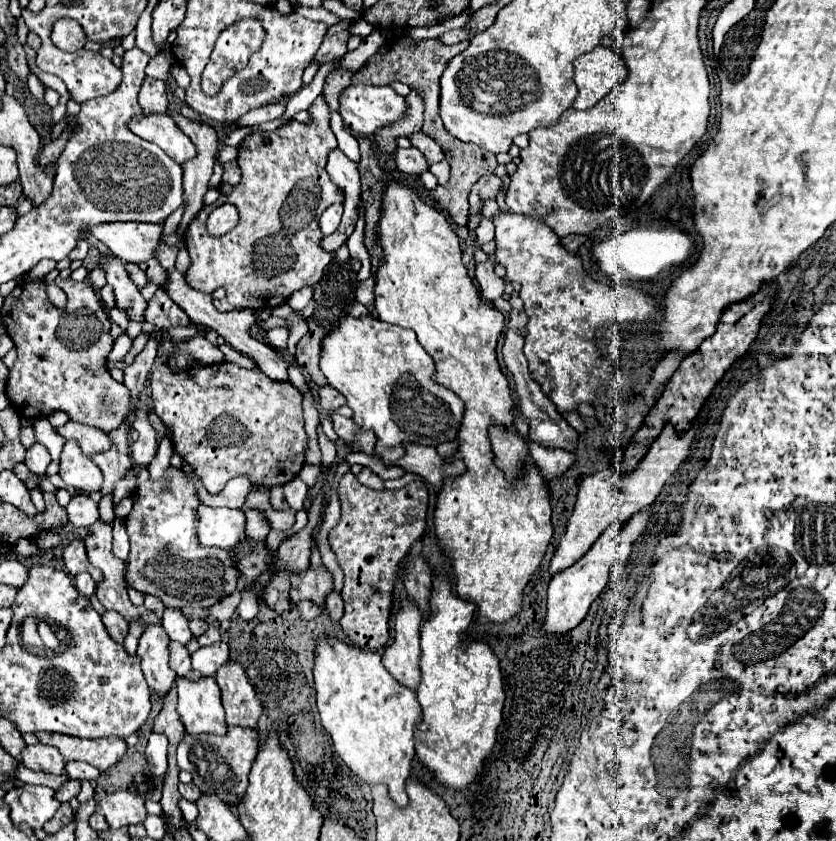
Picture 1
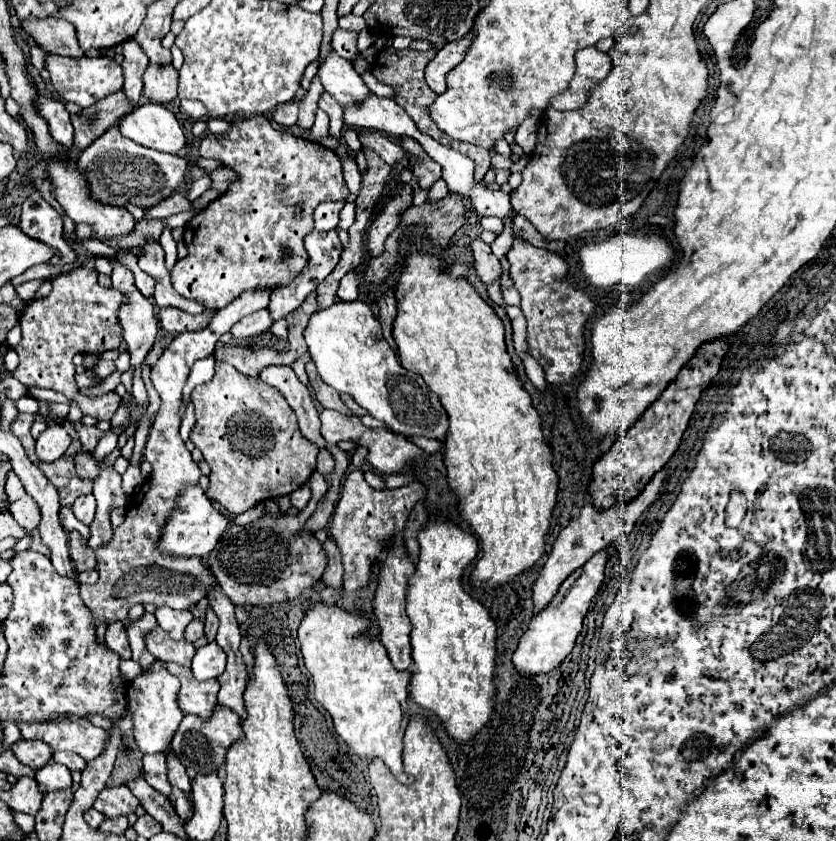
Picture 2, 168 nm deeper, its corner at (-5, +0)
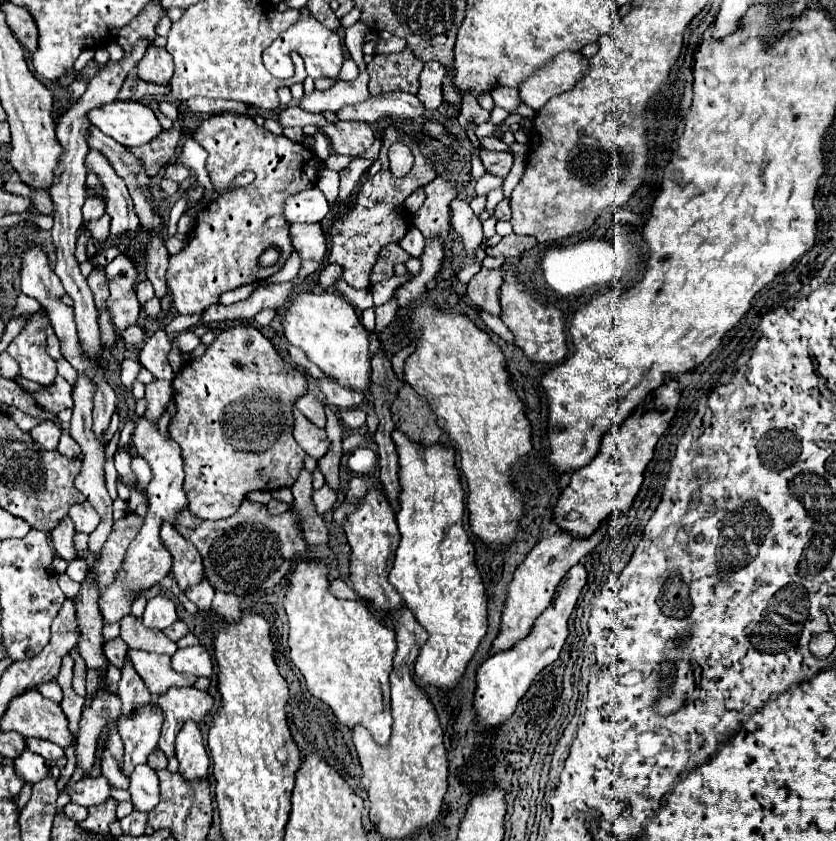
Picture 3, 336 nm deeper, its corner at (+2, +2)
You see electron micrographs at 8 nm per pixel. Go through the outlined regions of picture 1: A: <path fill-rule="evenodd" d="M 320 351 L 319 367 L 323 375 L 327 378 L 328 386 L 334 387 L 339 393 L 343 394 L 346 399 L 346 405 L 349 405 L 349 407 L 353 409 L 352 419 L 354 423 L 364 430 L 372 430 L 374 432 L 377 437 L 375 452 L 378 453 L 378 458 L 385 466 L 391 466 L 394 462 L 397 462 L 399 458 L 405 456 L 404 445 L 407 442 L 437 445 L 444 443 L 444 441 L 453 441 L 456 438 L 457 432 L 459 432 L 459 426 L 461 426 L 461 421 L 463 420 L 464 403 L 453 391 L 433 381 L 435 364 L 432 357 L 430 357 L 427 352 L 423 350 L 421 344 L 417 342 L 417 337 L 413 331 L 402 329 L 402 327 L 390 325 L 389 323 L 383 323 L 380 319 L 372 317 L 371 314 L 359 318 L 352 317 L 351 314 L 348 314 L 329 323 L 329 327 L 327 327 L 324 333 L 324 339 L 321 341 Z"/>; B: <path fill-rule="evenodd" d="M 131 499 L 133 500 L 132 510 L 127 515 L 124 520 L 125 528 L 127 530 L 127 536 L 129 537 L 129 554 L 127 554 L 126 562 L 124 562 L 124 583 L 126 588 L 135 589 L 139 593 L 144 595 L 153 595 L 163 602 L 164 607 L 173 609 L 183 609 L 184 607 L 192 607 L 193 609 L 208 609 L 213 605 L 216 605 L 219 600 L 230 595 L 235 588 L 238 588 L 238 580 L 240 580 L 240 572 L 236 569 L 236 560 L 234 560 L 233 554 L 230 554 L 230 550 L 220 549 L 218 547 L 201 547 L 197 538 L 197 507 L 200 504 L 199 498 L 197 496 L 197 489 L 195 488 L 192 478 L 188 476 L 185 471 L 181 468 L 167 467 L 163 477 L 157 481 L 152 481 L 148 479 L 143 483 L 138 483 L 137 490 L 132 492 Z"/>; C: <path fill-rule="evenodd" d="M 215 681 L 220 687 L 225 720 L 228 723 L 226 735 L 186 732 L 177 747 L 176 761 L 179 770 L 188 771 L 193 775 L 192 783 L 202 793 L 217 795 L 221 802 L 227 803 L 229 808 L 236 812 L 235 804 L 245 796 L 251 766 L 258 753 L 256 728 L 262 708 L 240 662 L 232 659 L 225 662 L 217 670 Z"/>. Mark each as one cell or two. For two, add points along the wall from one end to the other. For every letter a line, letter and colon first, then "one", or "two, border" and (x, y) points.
A: one
B: one
C: two, border (228, 725), (244, 726), (255, 730)

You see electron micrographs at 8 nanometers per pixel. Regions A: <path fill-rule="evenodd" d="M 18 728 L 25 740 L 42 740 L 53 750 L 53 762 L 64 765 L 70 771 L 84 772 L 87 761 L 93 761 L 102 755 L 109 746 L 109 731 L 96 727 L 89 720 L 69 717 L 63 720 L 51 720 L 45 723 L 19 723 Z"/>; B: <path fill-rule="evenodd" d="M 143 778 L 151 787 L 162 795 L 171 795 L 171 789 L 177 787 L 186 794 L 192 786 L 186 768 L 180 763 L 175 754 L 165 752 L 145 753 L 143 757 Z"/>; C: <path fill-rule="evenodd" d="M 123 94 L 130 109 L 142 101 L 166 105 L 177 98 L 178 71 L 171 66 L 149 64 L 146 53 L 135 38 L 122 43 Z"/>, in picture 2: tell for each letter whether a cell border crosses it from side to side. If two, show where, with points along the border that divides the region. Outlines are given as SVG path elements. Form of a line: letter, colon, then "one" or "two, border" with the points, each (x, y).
A: two, border (53, 752), (55, 750), (74, 752), (86, 761)
B: two, border (167, 755), (166, 776), (171, 786)
C: two, border (149, 64), (142, 75), (142, 100)

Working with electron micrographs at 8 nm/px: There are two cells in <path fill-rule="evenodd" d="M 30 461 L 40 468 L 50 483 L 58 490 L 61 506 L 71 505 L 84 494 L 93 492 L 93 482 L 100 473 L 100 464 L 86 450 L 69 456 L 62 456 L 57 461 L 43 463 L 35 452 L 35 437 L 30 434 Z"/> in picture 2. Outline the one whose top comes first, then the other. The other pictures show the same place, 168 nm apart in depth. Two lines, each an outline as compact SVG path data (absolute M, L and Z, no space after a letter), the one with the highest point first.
M30 434L30 453L26 453L30 461L40 468L50 483L58 490L61 506L71 505L84 494L93 492L93 482L75 475L74 454L62 456L57 461L43 463L35 452L35 437Z
M81 450L74 454L75 475L84 480L94 482L100 473L100 464L86 450Z

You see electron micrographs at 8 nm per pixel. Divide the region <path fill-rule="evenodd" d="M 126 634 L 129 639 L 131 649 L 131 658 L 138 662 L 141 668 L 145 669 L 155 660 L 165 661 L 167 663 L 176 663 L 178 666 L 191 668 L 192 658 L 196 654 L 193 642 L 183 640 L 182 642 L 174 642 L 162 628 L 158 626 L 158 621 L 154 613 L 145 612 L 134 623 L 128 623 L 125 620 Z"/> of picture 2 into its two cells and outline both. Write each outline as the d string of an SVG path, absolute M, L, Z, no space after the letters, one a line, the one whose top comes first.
M145 612L144 615L136 619L134 623L128 623L128 620L125 620L131 658L133 658L135 662L137 661L143 669L155 661L154 655L147 649L146 636L158 627L158 621L154 613Z
M160 627L146 636L146 645L155 660L176 663L186 668L191 668L197 650L194 649L193 642L174 642Z

